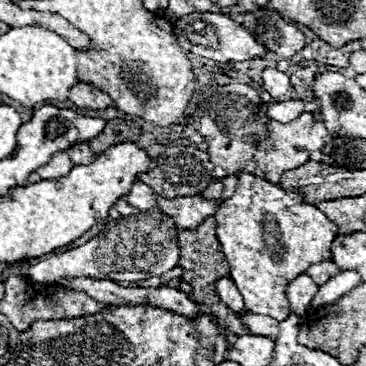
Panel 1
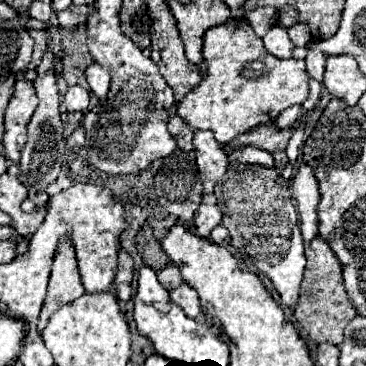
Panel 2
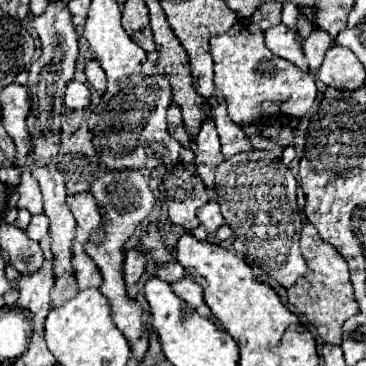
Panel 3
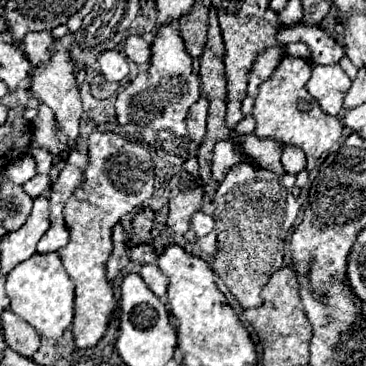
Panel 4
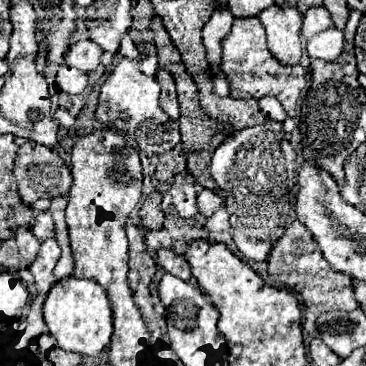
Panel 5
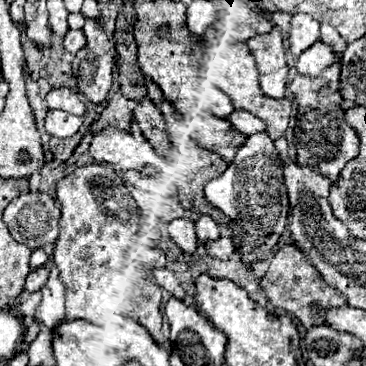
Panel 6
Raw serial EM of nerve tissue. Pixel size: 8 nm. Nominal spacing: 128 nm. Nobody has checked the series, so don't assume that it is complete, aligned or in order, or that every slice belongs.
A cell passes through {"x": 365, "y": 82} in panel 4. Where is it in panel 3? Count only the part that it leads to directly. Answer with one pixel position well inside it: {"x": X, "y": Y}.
{"x": 315, "y": 46}

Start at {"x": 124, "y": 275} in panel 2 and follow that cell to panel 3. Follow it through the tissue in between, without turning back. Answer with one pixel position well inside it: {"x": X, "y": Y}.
{"x": 135, "y": 264}

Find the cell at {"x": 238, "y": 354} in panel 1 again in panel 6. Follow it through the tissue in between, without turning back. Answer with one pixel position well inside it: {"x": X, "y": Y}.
{"x": 313, "y": 62}

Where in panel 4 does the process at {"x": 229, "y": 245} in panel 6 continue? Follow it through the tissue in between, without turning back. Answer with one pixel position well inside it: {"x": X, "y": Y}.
{"x": 208, "y": 244}

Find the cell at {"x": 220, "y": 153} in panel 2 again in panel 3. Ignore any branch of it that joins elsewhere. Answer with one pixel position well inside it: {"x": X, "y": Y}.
{"x": 209, "y": 152}

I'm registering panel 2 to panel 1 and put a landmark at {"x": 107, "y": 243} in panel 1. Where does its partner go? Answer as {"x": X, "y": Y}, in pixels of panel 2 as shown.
{"x": 255, "y": 244}

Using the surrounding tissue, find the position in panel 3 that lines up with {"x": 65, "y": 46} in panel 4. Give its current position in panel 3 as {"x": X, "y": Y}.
{"x": 25, "y": 94}

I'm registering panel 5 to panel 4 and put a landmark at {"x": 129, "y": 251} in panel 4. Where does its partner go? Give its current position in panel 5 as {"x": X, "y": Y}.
{"x": 142, "y": 250}

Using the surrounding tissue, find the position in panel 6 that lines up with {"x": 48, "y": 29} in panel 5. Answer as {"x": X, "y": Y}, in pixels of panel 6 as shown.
{"x": 33, "y": 72}

